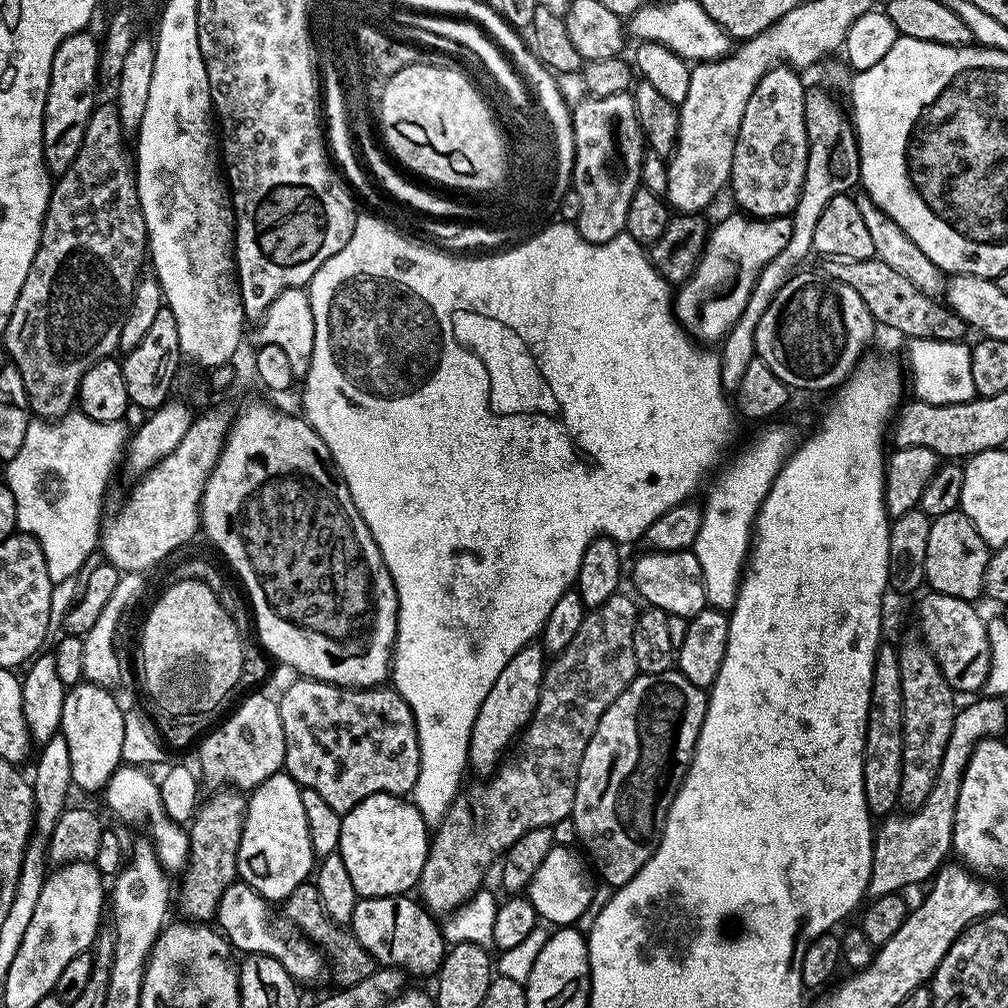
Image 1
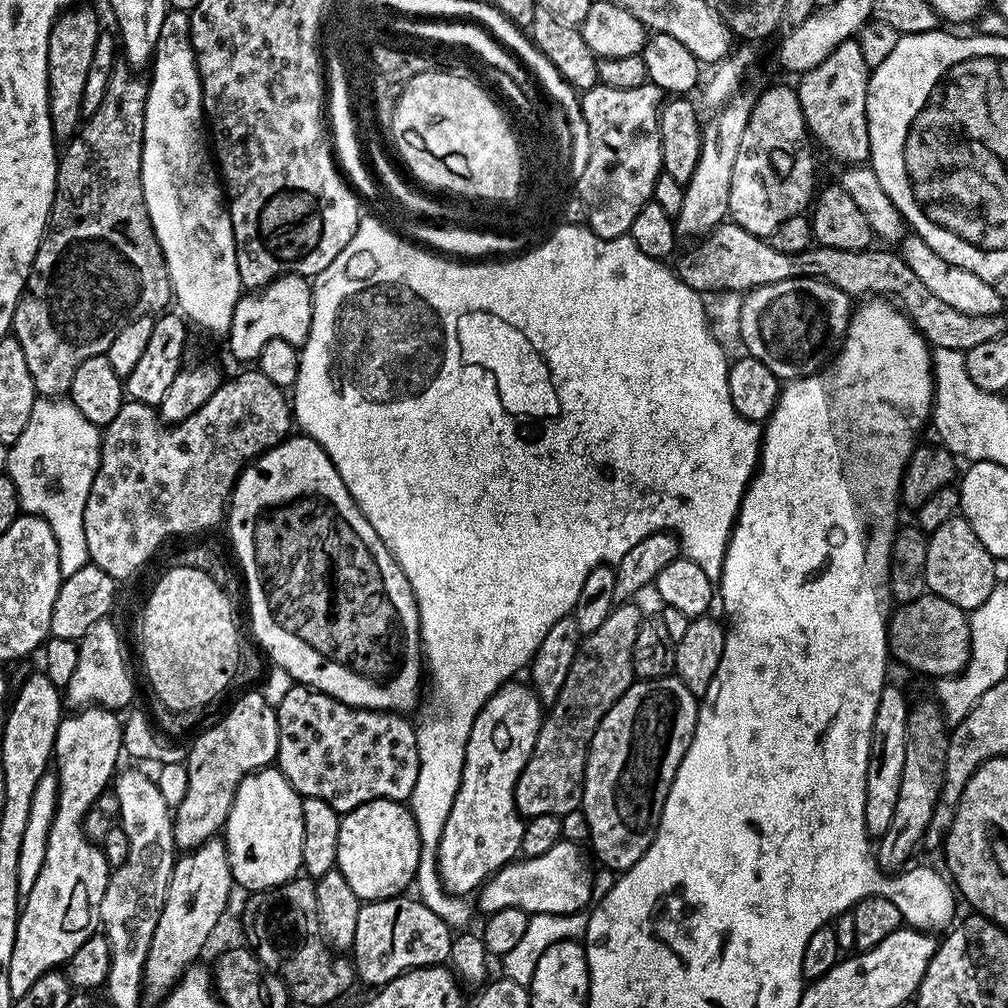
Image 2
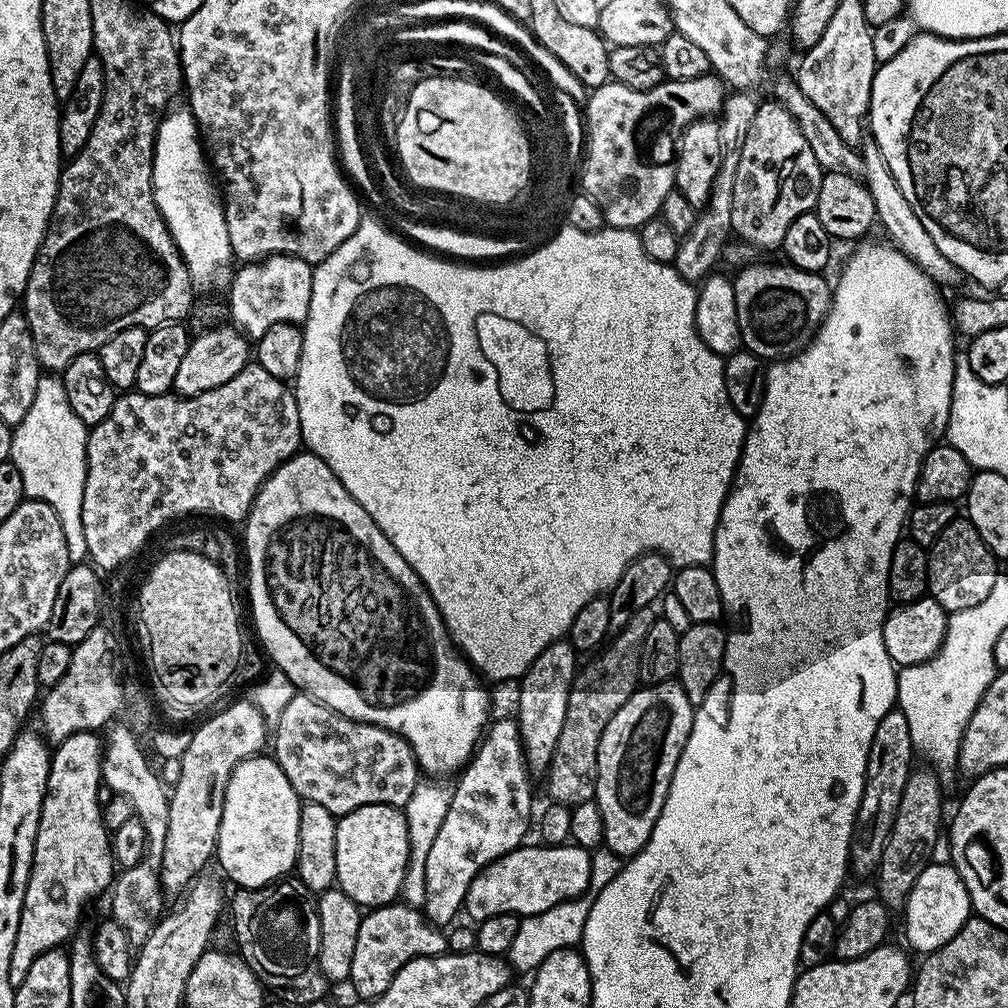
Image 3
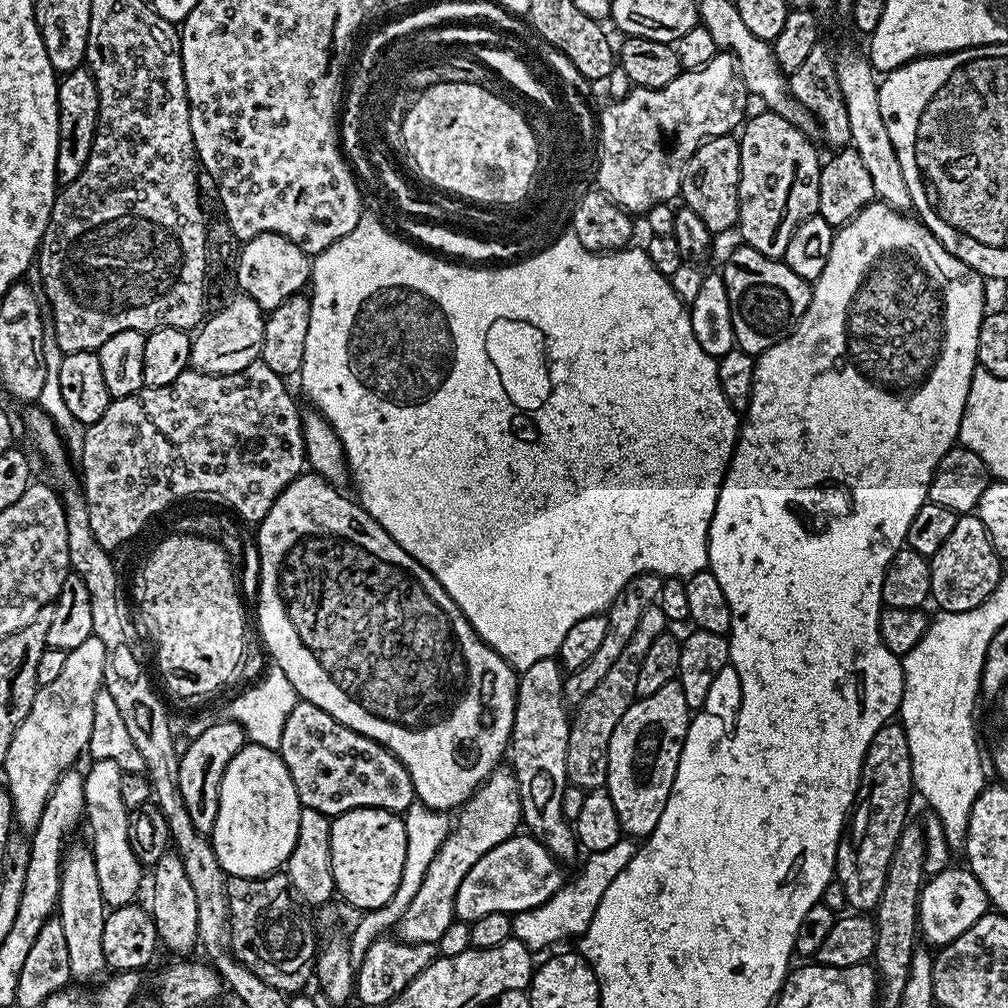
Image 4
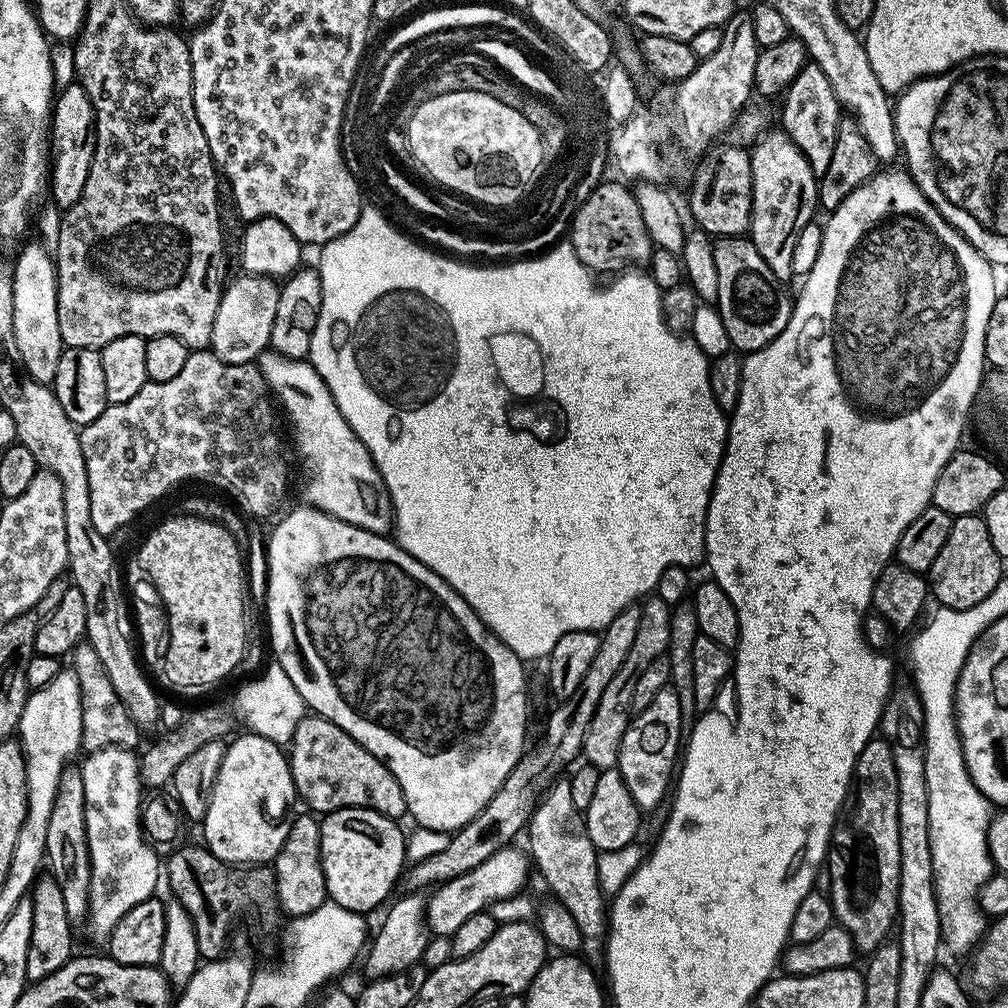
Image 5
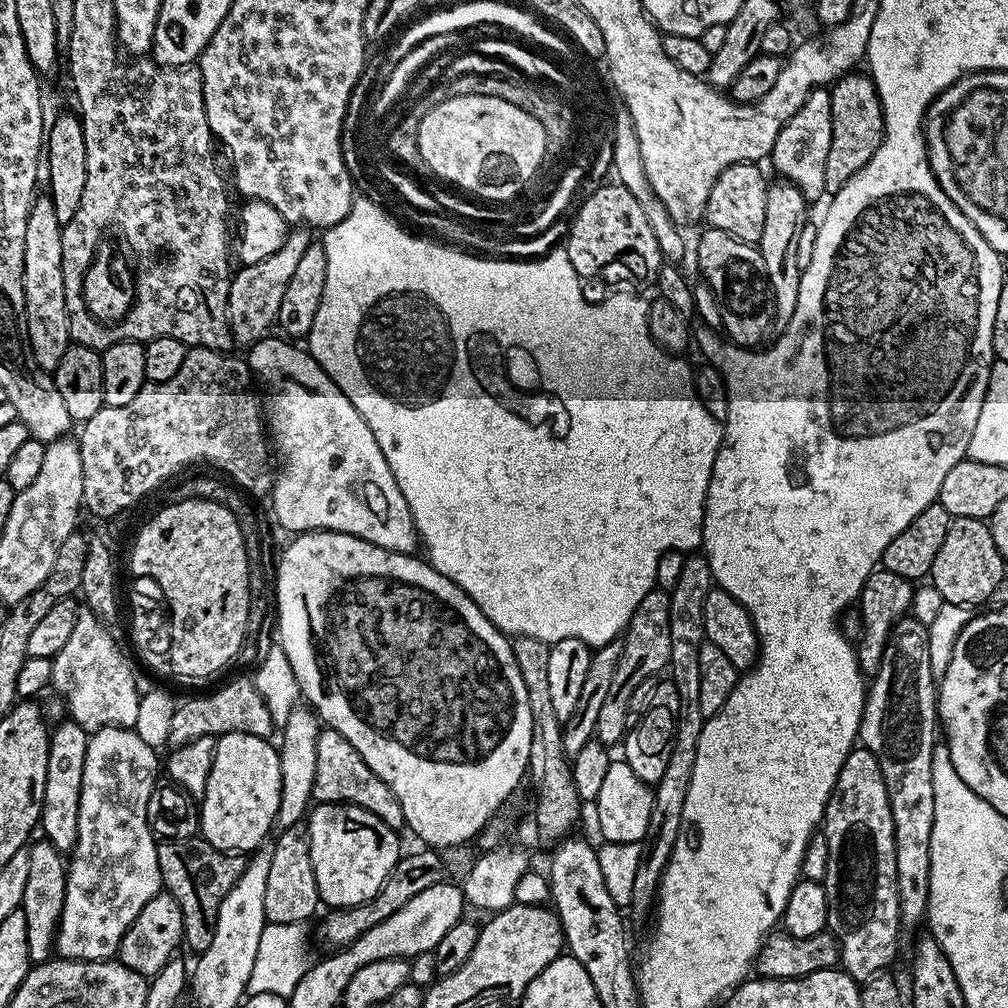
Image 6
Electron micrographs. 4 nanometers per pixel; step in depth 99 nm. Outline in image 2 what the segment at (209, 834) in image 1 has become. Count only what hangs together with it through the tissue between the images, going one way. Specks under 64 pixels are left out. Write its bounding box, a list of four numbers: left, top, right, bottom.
[142,838,234,1006]

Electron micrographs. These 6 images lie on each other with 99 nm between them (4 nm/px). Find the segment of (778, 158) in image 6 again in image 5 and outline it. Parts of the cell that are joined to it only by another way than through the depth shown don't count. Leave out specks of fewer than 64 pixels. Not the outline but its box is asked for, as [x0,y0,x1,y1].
[780,63,842,178]

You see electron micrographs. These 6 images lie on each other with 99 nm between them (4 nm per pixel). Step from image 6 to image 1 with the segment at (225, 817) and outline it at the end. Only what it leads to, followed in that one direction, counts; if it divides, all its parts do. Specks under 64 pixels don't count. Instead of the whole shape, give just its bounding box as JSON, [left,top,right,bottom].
[236,770,314,902]

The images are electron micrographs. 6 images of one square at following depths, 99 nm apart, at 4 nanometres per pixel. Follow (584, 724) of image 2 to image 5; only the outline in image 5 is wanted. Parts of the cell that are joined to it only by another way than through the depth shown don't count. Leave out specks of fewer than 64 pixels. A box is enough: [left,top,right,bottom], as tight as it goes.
[583,594,673,770]

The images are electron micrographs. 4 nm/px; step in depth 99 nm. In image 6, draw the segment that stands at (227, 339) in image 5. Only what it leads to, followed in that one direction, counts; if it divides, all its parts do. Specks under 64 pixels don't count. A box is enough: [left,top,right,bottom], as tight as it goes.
[228,227,313,346]

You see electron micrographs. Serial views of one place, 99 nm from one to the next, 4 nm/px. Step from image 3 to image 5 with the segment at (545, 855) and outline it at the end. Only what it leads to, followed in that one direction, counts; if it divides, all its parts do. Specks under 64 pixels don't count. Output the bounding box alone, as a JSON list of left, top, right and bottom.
[426,846,530,937]

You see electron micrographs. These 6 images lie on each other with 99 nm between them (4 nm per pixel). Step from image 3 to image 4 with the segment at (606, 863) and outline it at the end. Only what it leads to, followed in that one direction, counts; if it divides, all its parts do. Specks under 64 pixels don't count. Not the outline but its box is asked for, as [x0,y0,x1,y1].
[513,838,637,952]

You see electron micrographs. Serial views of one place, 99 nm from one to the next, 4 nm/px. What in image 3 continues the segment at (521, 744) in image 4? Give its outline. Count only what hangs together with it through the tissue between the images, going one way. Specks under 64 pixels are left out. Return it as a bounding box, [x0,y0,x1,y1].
[515,638,578,773]

